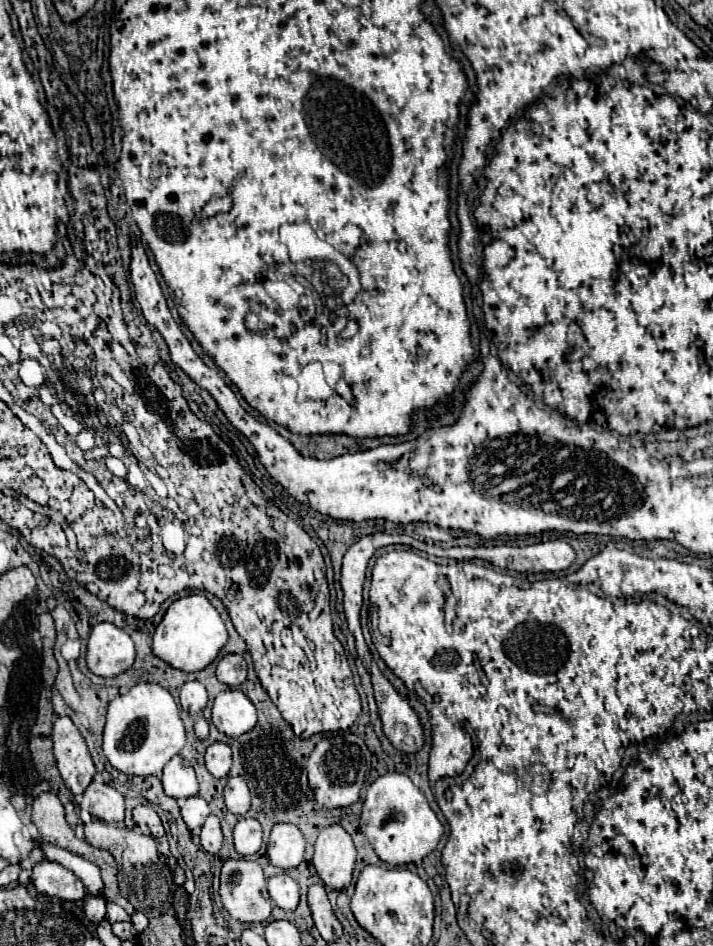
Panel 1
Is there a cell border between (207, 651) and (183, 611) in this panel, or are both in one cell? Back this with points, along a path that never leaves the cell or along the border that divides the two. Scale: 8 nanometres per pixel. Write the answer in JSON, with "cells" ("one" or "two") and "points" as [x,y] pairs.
{"cells":"one","points":[[191,631]]}

